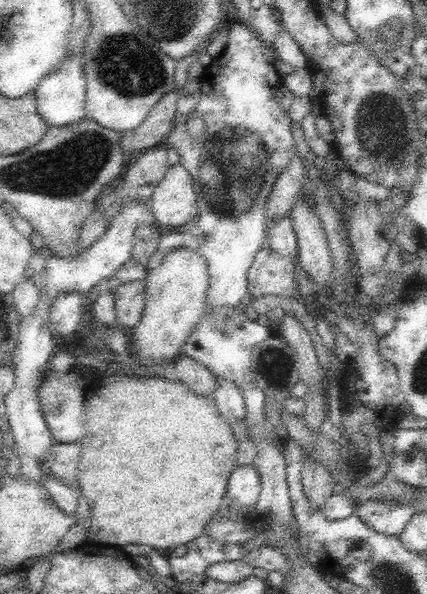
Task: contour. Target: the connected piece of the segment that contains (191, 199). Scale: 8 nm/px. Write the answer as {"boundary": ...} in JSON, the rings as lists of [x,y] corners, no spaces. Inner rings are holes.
{"boundary":[[[178,164],[171,165],[152,195],[148,206],[158,226],[180,227],[197,215],[197,193],[188,170]]]}

